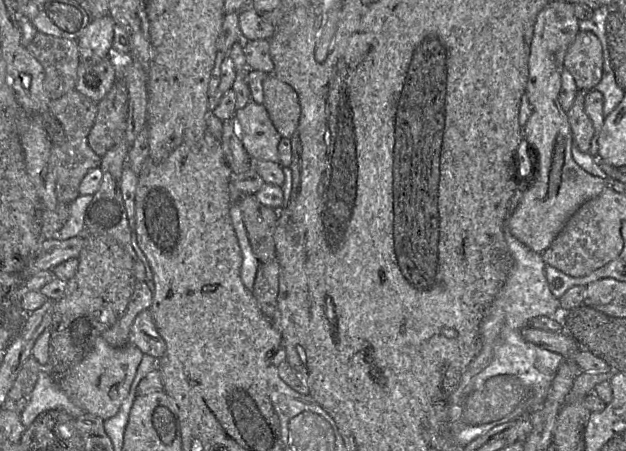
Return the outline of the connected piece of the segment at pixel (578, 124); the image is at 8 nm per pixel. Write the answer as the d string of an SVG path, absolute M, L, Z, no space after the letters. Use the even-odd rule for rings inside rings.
M578 90L574 102L567 112L572 143L575 143L582 152L589 152L594 135L593 123L584 111L584 97L587 92L587 90Z

